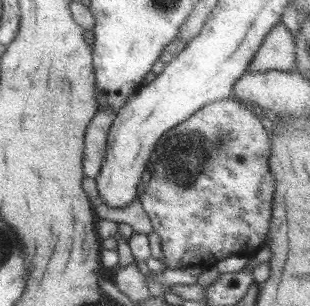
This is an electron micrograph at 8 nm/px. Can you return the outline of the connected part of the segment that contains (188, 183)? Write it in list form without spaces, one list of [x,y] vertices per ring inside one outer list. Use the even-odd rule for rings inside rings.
[[[234,98],[214,101],[164,133],[155,152],[159,157],[152,165],[151,179],[138,198],[152,221],[153,231],[161,238],[166,267],[177,270],[195,265],[206,269],[228,256],[256,256],[266,244],[276,190],[269,163],[271,133],[260,121],[258,110]]]

